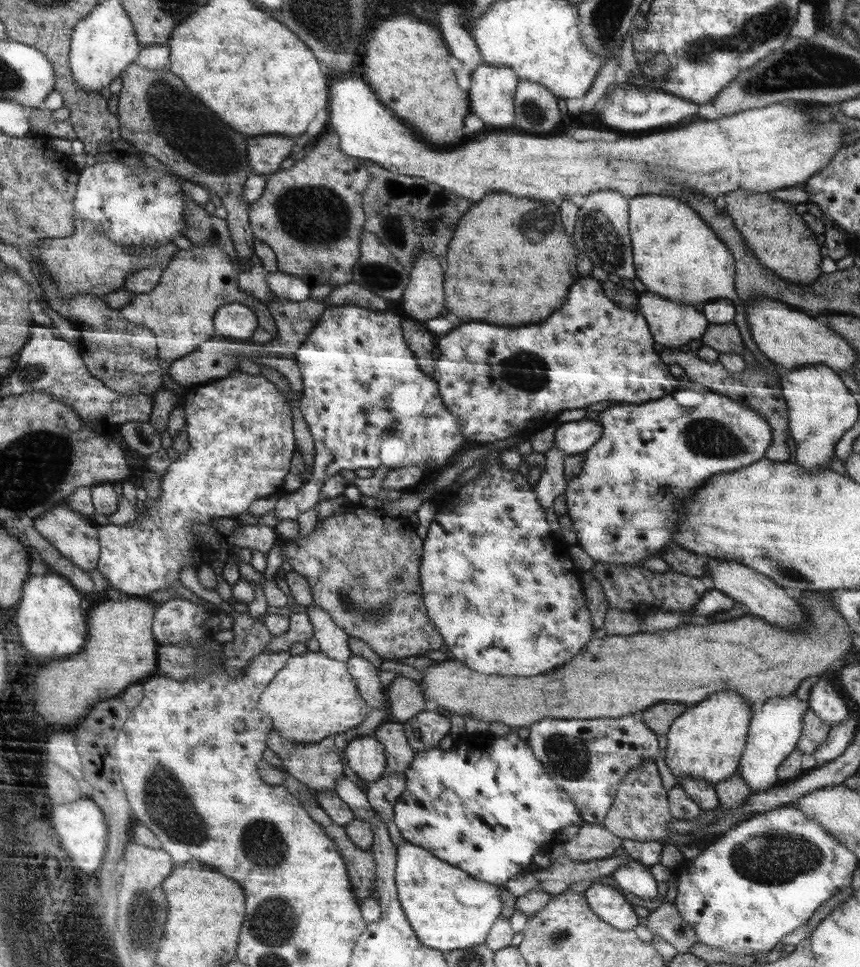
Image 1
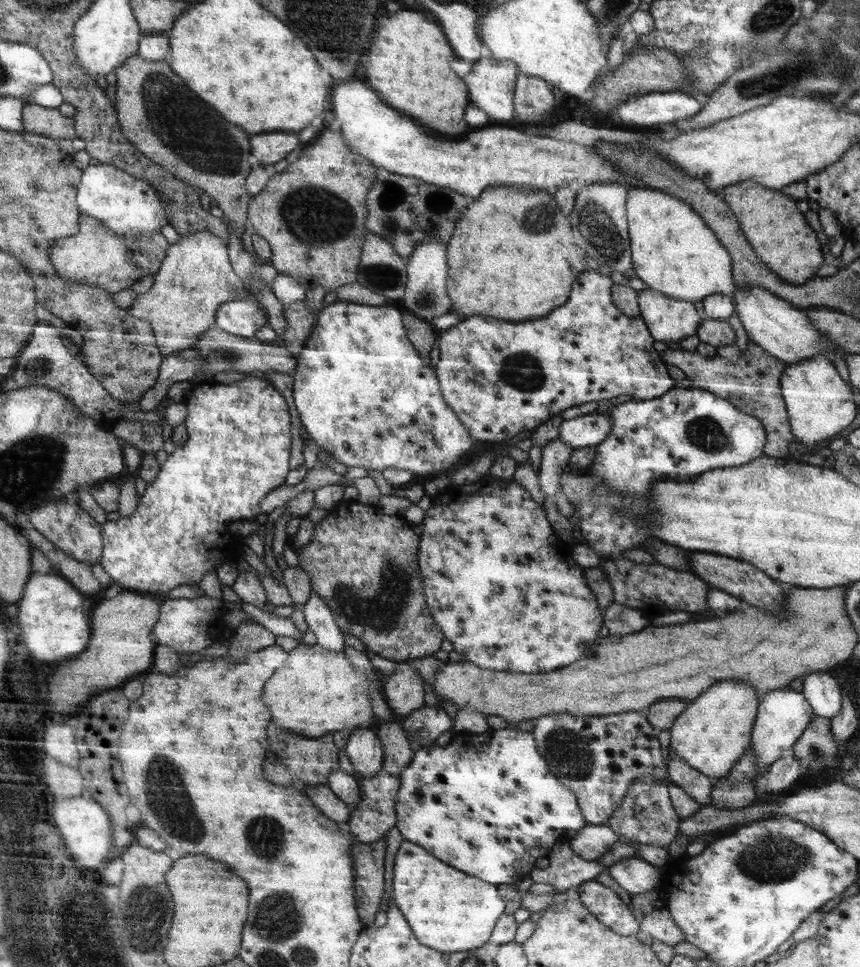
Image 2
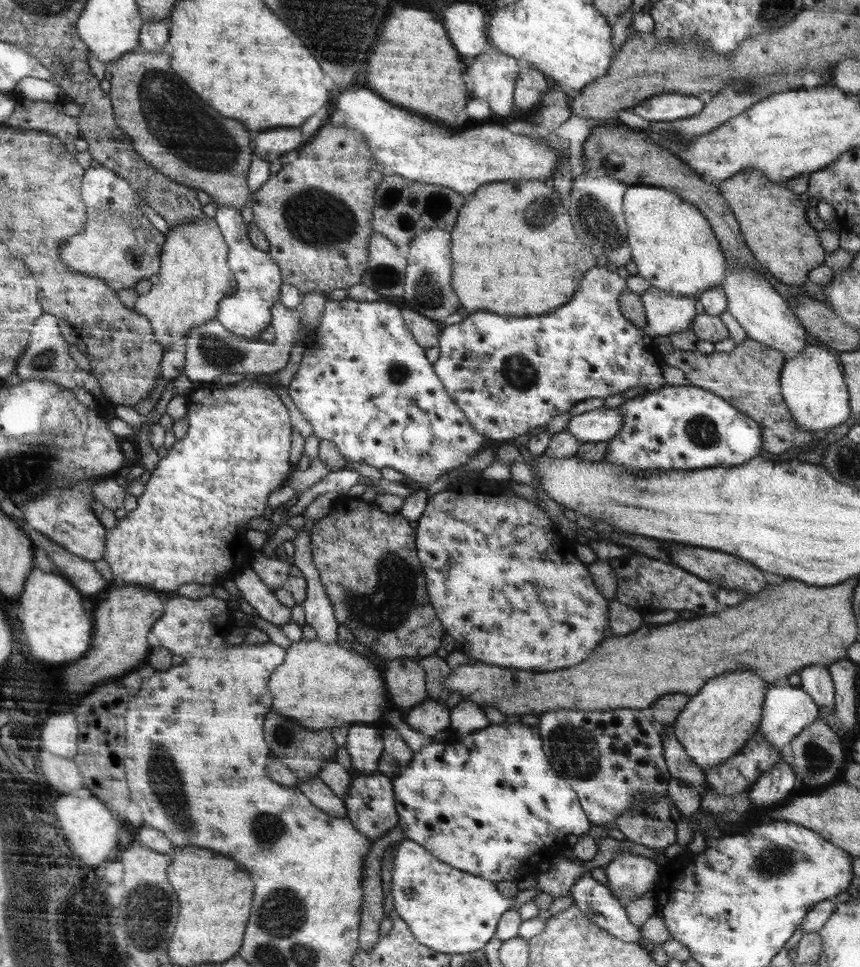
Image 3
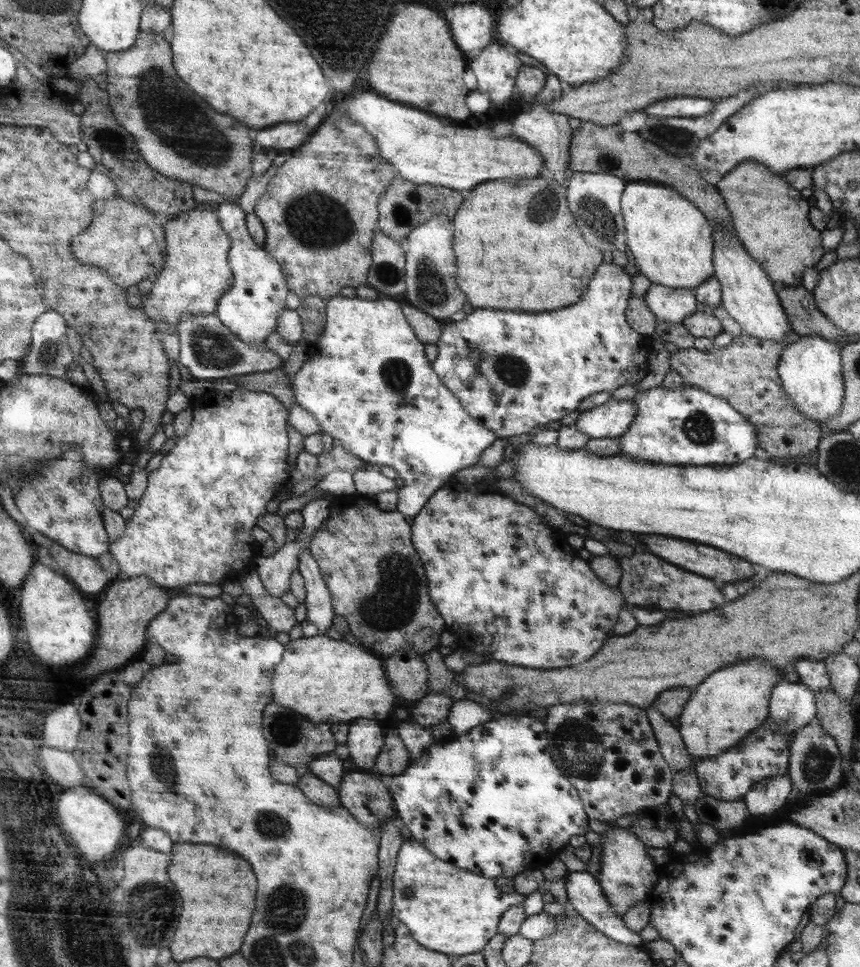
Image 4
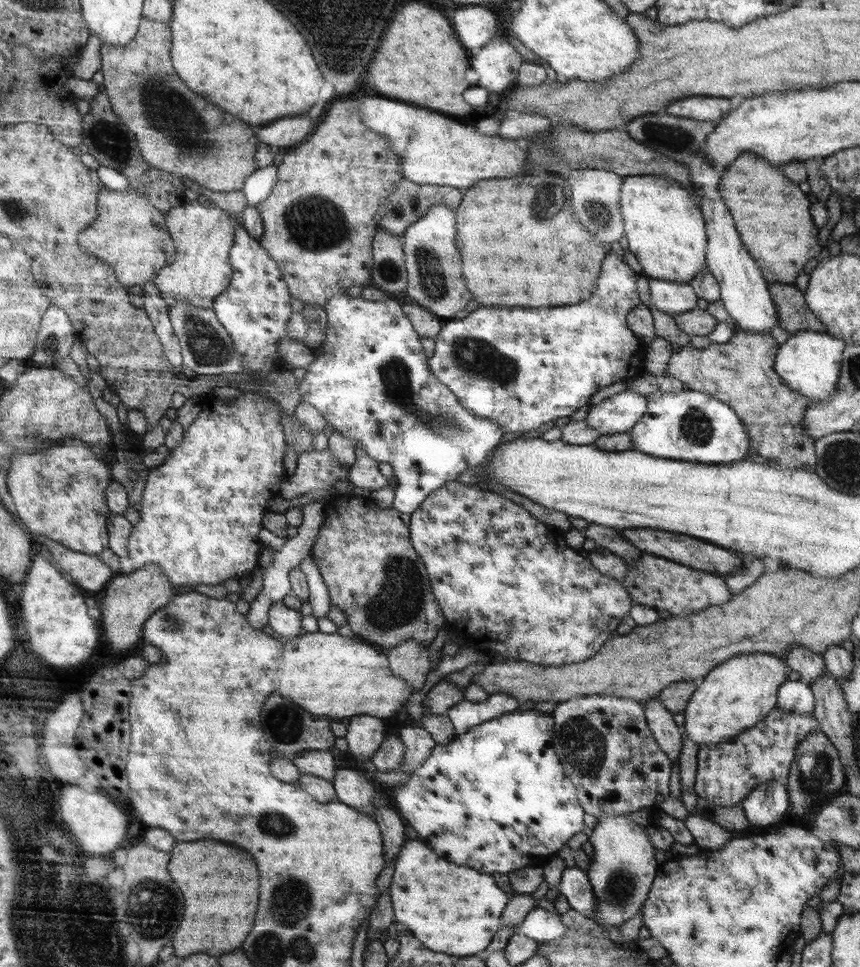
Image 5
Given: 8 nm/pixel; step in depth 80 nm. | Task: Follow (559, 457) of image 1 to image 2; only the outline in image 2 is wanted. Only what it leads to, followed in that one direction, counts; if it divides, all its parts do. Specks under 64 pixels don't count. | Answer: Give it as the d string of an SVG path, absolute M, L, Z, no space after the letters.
M555 437L542 447L541 466L538 472L539 488L542 494L558 495L560 489L561 472L569 464L573 448L562 437Z

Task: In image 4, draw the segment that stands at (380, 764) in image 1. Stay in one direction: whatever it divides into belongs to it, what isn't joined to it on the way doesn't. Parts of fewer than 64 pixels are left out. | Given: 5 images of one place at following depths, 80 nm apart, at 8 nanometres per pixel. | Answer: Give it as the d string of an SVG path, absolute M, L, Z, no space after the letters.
M361 718L349 723L346 746L354 764L364 772L371 772L382 748L382 728L377 720Z

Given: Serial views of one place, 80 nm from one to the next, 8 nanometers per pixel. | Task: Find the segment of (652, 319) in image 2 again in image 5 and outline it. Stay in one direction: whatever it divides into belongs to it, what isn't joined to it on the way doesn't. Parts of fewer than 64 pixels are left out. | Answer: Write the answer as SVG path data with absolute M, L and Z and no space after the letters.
M648 278L652 299L650 305L670 316L690 312L696 308L696 294L691 283Z

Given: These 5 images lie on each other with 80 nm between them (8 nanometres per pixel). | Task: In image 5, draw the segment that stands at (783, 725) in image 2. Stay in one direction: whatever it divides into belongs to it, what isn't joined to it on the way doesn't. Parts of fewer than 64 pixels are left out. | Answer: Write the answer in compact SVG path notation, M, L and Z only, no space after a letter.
M787 680L780 685L777 708L809 715L815 707L815 696L804 680Z

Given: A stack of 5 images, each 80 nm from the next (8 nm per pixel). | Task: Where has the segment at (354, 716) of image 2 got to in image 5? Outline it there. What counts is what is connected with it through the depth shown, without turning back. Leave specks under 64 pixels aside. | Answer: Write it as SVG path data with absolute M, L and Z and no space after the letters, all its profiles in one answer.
M321 631L302 636L288 637L285 652L281 658L281 668L278 670L276 690L304 710L313 715L322 715L336 720L348 720L356 715L369 714L378 718L390 718L398 712L414 690L409 687L406 679L394 674L389 666L386 651L380 647L364 642L360 637L344 637L339 633L324 633Z

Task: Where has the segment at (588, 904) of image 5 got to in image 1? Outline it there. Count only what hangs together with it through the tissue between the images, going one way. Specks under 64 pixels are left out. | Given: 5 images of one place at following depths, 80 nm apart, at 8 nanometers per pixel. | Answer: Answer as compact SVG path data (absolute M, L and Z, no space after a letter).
M596 882L596 884L590 884L583 894L590 908L613 926L614 930L633 930L641 923L632 904L614 887Z

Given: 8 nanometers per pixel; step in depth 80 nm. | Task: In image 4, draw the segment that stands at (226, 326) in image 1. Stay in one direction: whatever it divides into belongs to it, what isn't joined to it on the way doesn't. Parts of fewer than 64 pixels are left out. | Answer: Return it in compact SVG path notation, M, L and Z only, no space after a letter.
M219 203L216 215L230 237L228 265L232 269L233 283L220 298L215 315L242 342L252 347L264 347L266 339L277 332L278 316L286 308L290 291L288 280L281 270L281 263L250 236L245 223L245 212L239 204Z

